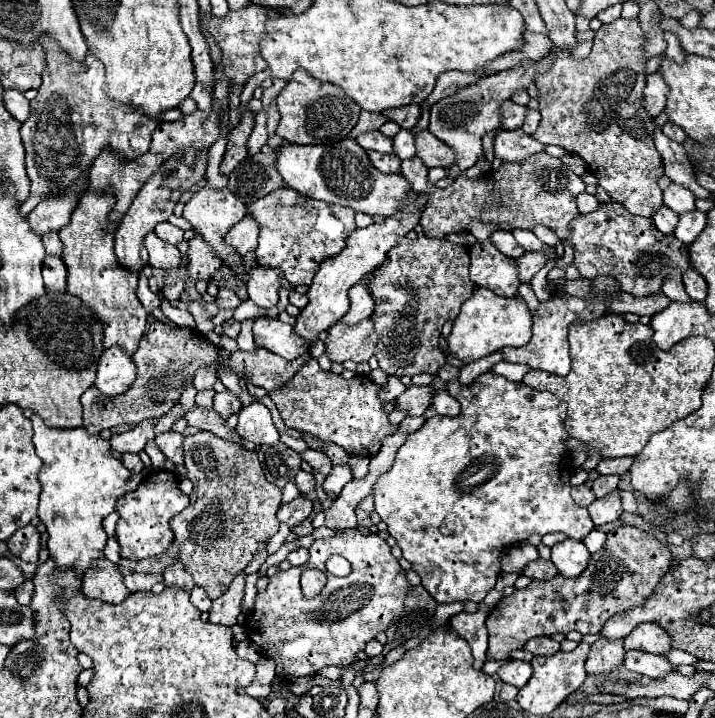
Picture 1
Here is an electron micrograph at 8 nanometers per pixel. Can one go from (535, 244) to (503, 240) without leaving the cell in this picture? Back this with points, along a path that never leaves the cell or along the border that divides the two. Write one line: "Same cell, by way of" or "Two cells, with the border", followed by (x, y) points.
Two cells, with the border (512, 232), (513, 237), (515, 237), (515, 241), (517, 241), (517, 243), (521, 245), (521, 247), (523, 247), (523, 249), (525, 249), (526, 252)

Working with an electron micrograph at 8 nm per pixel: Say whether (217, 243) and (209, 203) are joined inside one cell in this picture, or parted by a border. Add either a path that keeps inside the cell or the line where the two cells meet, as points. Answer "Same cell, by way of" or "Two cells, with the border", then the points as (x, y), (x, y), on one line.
Same cell, by way of (208, 223)

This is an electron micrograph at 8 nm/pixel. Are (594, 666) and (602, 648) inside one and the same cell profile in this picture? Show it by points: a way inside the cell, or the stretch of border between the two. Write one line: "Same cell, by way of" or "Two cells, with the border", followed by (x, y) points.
Same cell, by way of (598, 657)

